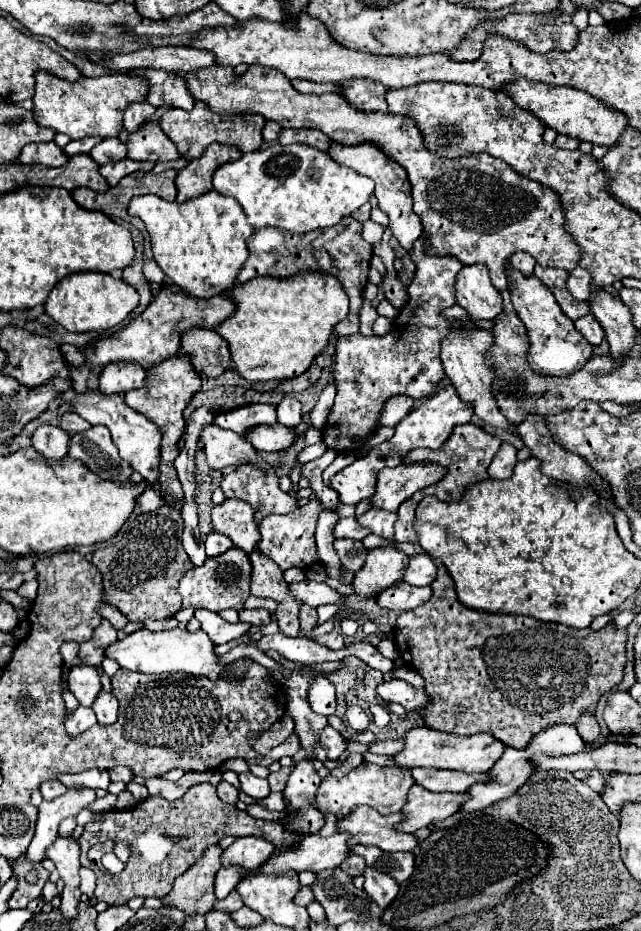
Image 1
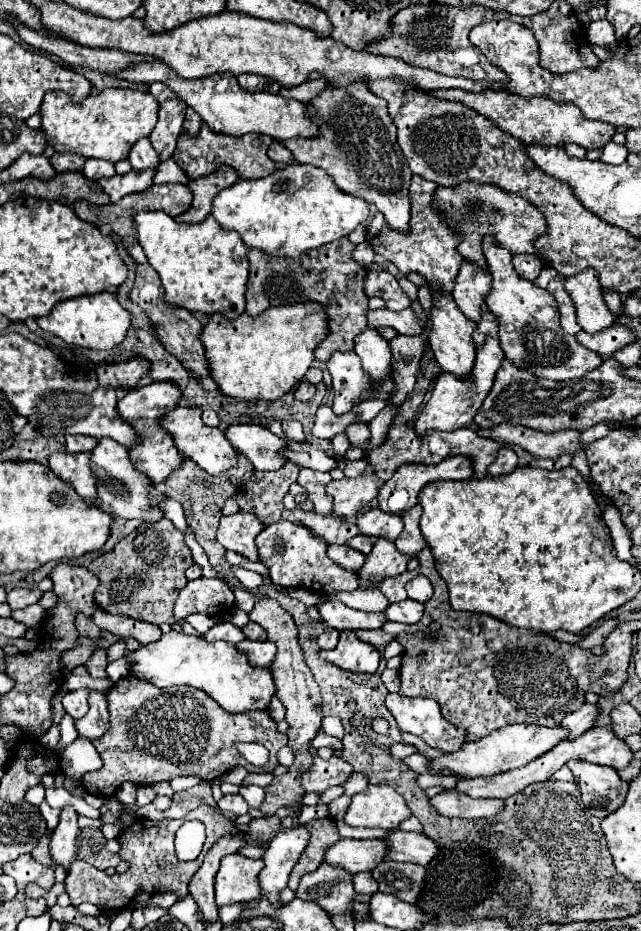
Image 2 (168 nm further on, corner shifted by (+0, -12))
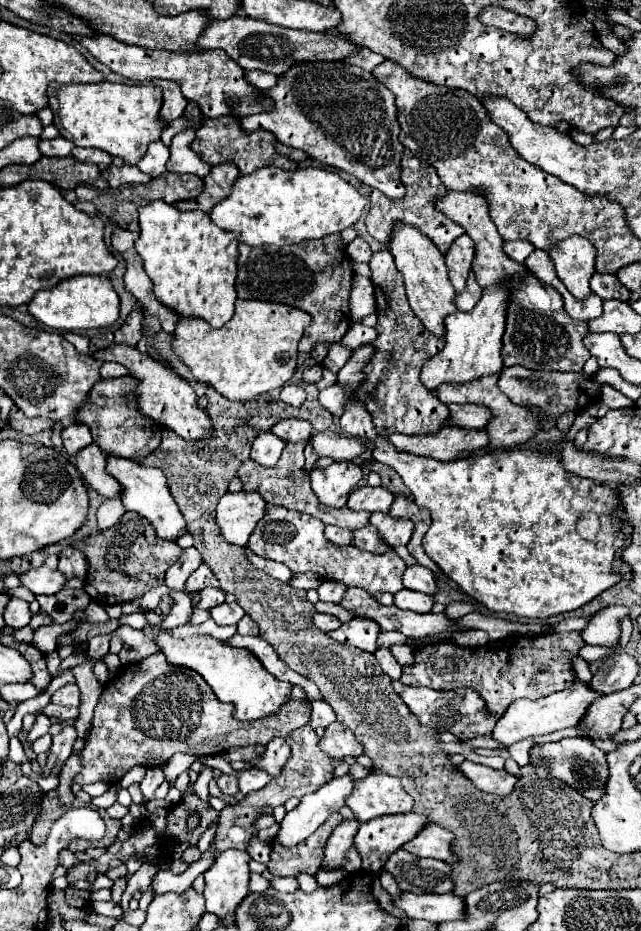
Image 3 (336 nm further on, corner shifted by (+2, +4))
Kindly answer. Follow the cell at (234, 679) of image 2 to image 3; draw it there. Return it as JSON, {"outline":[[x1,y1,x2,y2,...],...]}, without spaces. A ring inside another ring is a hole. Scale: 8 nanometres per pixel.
{"outline":[[160,634,156,638,158,646,170,660,170,664,176,666,186,666,196,670,198,674,204,676,206,684,212,688,218,700,234,704,232,716,236,720,260,720,276,714,288,700,290,700,290,690,292,686,288,682,280,682,274,678,262,664,260,660,244,650,244,648,230,648,228,644,214,640,212,636,190,636,184,640,172,638,170,634]]}

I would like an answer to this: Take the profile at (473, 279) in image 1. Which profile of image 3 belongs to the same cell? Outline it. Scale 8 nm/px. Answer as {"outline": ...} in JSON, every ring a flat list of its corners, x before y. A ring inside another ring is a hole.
{"outline":[[462,234,458,236,458,240,454,240,454,244,450,246,450,250,446,252,446,268,448,268,448,276,450,282,454,286,456,292,462,292,466,286,466,278,468,272,472,270,472,260,474,260,474,242,470,236]]}

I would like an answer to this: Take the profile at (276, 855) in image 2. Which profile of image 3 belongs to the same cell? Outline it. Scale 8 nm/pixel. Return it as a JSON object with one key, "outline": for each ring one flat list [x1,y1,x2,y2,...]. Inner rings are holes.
{"outline":[[346,774,324,784,318,792,304,796,298,808,290,810,280,824,276,840,284,846,294,846,306,840,332,812,340,810,346,802,350,790,354,790,356,780]]}

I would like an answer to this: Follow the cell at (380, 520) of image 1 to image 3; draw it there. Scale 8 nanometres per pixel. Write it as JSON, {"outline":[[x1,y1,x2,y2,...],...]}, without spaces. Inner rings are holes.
{"outline":[[364,486,350,492,346,506,352,510,366,510,366,512,388,512,392,502,394,502,394,494,388,492,386,488]]}

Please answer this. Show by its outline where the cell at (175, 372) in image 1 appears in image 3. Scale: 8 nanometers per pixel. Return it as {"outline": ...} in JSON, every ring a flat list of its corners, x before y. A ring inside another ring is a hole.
{"outline":[[130,376,100,380,88,392,88,400,78,408,78,414,74,416,76,422,86,424,90,428,94,442,108,456,140,460,160,444,160,426,156,426,152,420,146,420,146,416,140,412,134,398,134,390,136,380]]}

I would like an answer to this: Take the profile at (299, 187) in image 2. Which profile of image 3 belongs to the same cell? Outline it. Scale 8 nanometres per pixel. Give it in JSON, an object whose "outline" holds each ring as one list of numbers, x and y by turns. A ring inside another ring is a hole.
{"outline":[[268,166,240,176,232,194,214,206,210,218,218,228,234,232,244,244,284,246,340,234,358,222,366,202,368,200,336,172,322,168,298,168,288,172]]}

